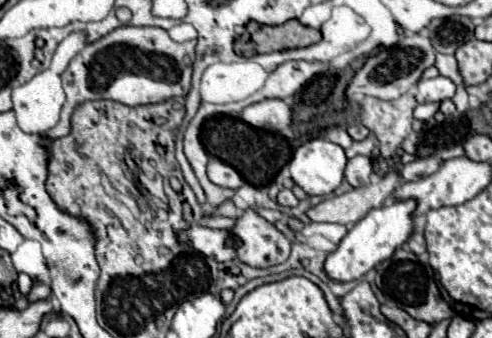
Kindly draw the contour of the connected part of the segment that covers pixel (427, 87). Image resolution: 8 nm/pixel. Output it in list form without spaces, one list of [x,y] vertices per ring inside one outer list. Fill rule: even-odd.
[[[437,76],[437,78],[429,78],[429,80],[419,80],[415,100],[419,104],[443,102],[443,100],[451,98],[453,94],[455,94],[455,84],[445,76]]]

